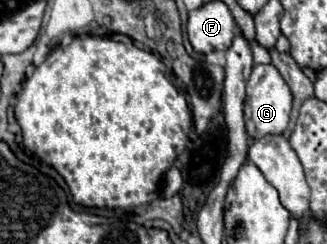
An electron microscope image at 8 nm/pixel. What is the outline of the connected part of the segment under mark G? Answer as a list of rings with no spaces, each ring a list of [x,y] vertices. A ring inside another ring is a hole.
[[[254,65],[252,75],[246,83],[246,103],[244,103],[244,119],[246,133],[252,139],[260,139],[264,135],[282,135],[288,127],[292,109],[292,93],[284,83],[282,75],[272,65]]]

